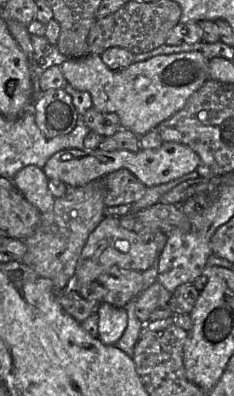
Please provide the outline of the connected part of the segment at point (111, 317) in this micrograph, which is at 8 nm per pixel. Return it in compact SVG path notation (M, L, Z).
M101 302L97 315L99 317L98 338L106 345L115 345L127 327L128 314L126 310L124 307Z

